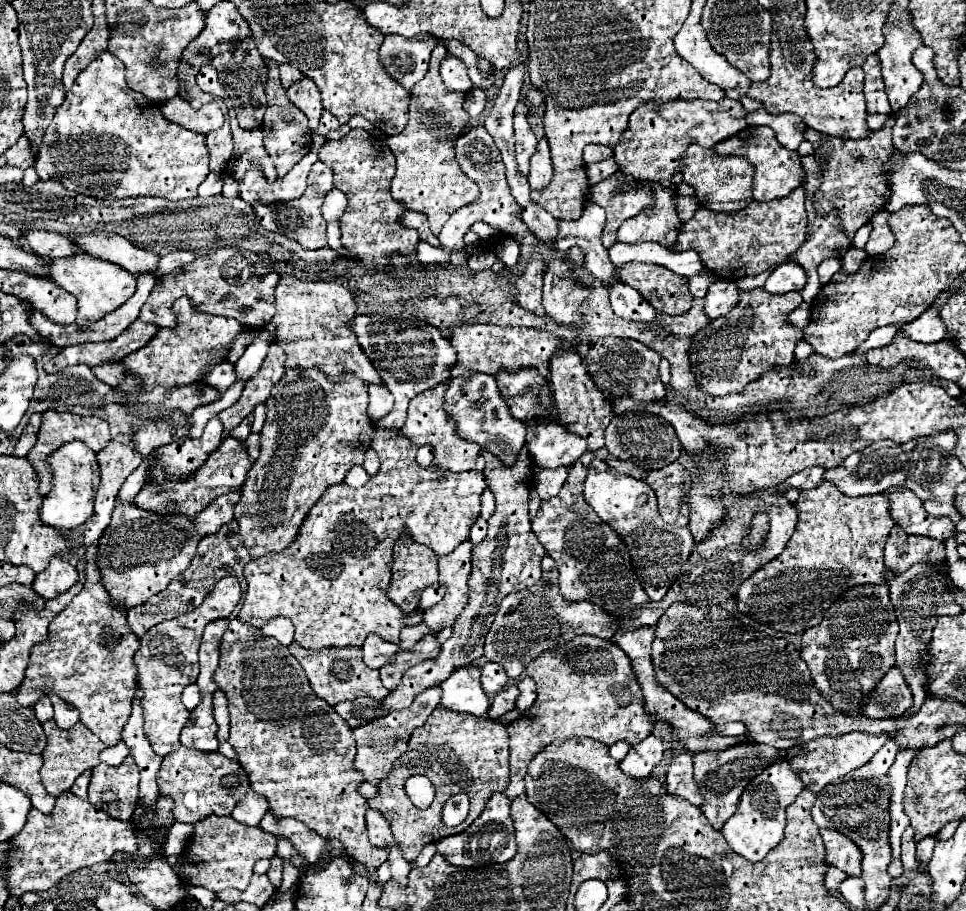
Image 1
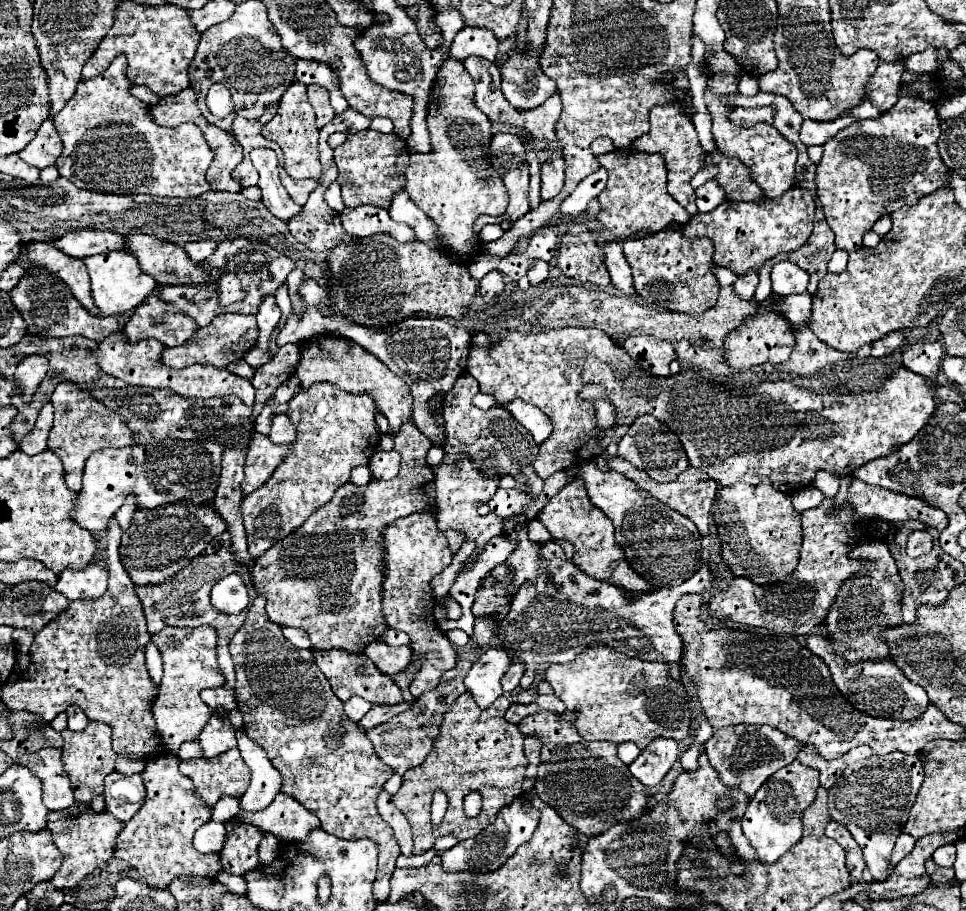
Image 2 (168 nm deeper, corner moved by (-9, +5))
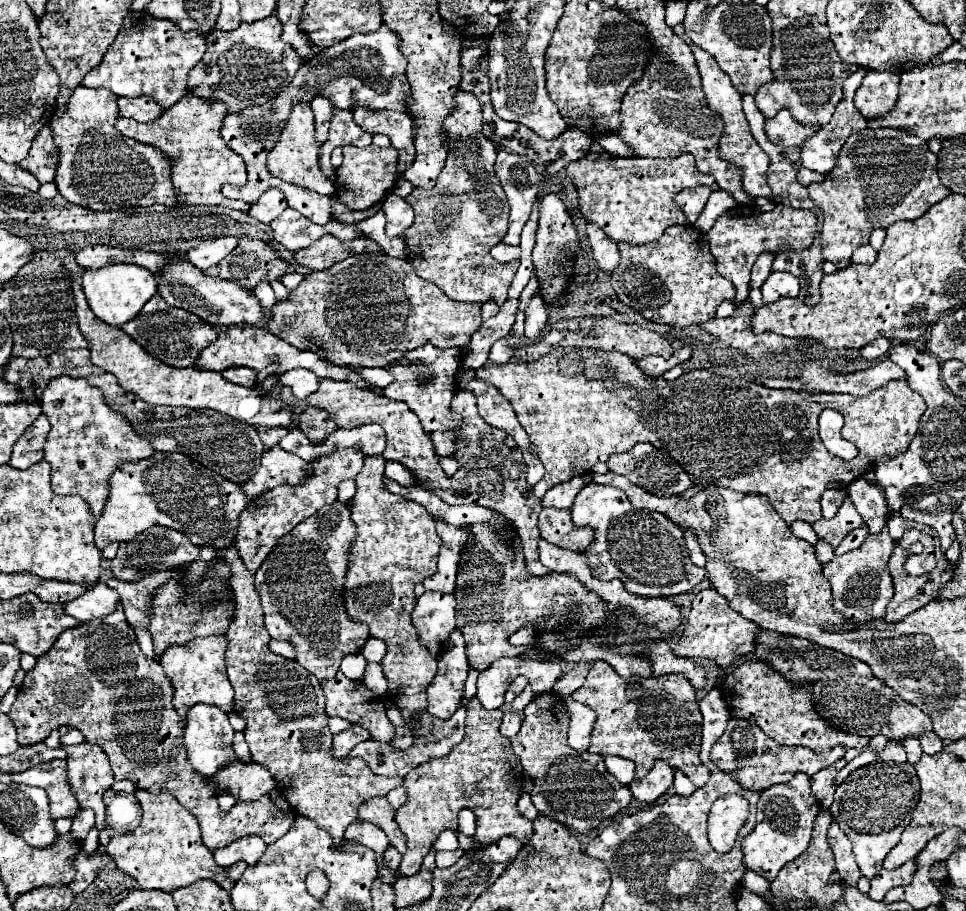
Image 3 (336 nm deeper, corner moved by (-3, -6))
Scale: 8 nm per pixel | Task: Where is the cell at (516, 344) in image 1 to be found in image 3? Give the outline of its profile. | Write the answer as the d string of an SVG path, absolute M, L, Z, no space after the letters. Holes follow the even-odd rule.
M554 348L552 352L540 356L538 360L532 360L532 362L518 362L518 360L510 360L506 364L486 364L482 368L476 370L476 378L482 380L482 382L488 382L492 384L494 388L498 388L502 392L502 396L512 404L520 424L524 426L524 430L528 432L530 440L532 440L532 446L534 446L534 452L540 456L544 468L546 468L546 474L542 476L542 480L532 488L534 496L542 498L544 492L560 482L568 482L570 478L574 476L582 476L586 472L592 470L592 466L596 462L606 462L612 454L616 452L628 452L636 442L650 442L652 446L656 448L662 448L662 450L668 450L672 452L672 458L684 466L686 474L690 476L690 480L698 486L718 486L718 488L730 488L730 490L736 490L736 492L746 492L746 494L766 494L770 504L774 506L774 510L786 520L786 524L794 522L794 520L806 520L806 522L816 522L822 518L822 510L820 510L820 496L824 490L828 488L848 488L854 480L858 480L860 476L864 476L880 458L896 458L900 454L904 454L908 450L908 444L912 442L916 430L918 430L918 422L920 422L920 416L924 414L924 400L920 394L912 392L906 384L906 380L892 380L888 384L884 384L882 388L874 390L872 394L868 396L850 396L850 394L826 394L826 392L798 392L798 390L772 390L772 388L766 388L762 384L756 384L756 382L748 382L744 378L724 378L724 376L716 376L716 374L710 374L708 370L692 370L692 372L686 372L682 374L678 380L674 382L666 382L664 378L648 378L644 376L634 360L630 356L624 356L624 354L618 354L618 352L606 352L606 350L596 350L596 348ZM826 408L832 408L836 412L840 412L844 418L846 418L846 424L844 424L844 430L842 430L842 436L846 440L850 440L856 448L858 448L858 456L850 462L838 458L838 456L832 456L826 446L822 444L820 436L818 436L818 416L822 410Z

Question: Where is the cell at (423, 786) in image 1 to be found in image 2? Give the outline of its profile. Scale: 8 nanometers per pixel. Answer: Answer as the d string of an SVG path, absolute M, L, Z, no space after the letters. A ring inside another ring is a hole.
M442 791L434 793L434 801L432 801L432 825L438 827L442 823L442 817L446 813L446 795Z

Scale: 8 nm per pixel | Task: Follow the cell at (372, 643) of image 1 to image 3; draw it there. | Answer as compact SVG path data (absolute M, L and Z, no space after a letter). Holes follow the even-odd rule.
M370 662L366 666L366 672L364 672L364 680L362 682L366 684L366 688L370 688L376 694L386 694L388 692L388 682L384 678L384 670L382 670L380 664Z

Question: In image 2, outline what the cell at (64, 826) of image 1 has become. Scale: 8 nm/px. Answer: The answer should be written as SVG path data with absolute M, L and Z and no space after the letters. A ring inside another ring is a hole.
M76 803L64 811L52 811L48 815L48 831L52 833L52 841L62 851L62 857L64 857L60 871L52 879L52 885L58 889L72 889L96 867L106 863L114 855L116 837L122 831L122 827L124 825L108 811L94 813L84 803Z

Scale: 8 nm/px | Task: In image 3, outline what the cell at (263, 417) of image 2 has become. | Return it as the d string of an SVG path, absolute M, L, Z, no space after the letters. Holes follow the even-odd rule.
M258 426L256 430L258 430L260 440L262 440L262 444L264 444L264 448L266 448L266 450L268 450L268 448L272 448L272 446L276 446L276 444L280 442L280 438L284 438L284 436L288 434L288 430L286 430L286 428L282 428L282 426L276 426L276 428Z

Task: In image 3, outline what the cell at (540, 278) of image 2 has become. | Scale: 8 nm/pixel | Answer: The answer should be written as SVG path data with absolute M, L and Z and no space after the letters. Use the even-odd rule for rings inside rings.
M536 292L530 298L524 314L526 314L526 336L530 340L536 340L538 334L544 330L544 324L546 324L546 318L548 318L546 304L544 304L544 298L542 298L540 292Z

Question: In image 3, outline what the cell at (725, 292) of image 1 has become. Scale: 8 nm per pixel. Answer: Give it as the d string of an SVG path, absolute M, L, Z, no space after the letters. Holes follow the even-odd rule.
M768 252L764 256L758 256L758 260L752 266L752 276L750 276L750 290L752 288L760 288L766 280L766 276L770 274L770 266L772 266L774 256L768 256Z

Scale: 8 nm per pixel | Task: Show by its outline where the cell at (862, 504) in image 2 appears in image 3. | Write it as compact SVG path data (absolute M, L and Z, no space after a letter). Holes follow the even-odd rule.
M848 492L844 494L842 506L838 508L834 518L820 518L816 520L816 524L812 524L812 528L816 530L816 534L824 540L828 540L828 544L832 544L834 548L844 540L844 536L854 530L854 528L866 528L866 522L862 520L862 516L858 514L858 510L854 508Z

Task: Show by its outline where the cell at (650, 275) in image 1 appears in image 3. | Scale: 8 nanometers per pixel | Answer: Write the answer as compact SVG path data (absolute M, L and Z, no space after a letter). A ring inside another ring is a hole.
M672 226L652 244L620 244L622 260L612 274L612 288L618 298L652 322L670 326L702 324L714 318L722 300L734 300L734 284L716 272L706 234L694 226Z

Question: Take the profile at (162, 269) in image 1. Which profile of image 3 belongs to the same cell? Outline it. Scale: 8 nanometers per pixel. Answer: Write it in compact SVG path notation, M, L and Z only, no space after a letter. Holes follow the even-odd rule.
M218 238L212 242L204 242L196 248L192 248L186 258L190 260L190 264L194 264L196 268L200 268L202 272L208 270L210 266L216 266L226 254L232 252L232 248L236 248L238 238Z

